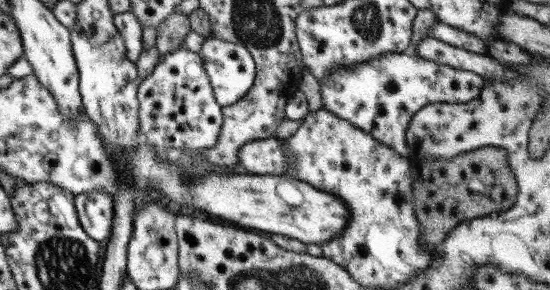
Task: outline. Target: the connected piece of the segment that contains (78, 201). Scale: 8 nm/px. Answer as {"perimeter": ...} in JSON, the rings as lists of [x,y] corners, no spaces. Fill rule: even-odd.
{"perimeter":[[[94,189],[90,193],[73,196],[78,223],[84,233],[94,241],[110,237],[112,227],[112,201],[108,193]]]}

